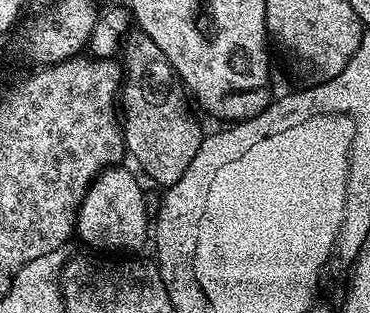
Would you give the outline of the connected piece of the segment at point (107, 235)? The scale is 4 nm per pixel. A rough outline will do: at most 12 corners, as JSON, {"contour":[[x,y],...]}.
{"contour":[[117,165],[90,185],[75,234],[136,253],[150,239],[140,183]]}

